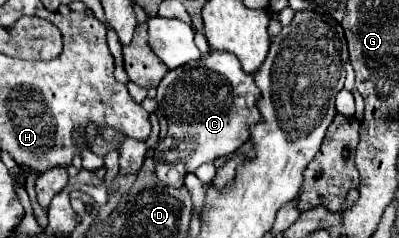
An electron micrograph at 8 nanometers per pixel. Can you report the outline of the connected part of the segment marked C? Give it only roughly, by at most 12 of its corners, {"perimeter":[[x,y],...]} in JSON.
{"perimeter":[[236,56],[166,72],[156,178],[234,154],[262,120]]}

